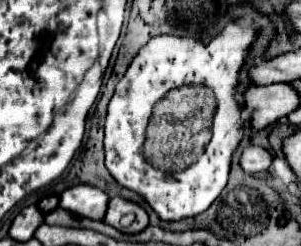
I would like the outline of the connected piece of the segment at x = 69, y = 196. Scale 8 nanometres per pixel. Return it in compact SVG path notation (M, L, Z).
M74 185L60 195L60 207L90 219L104 219L108 195L92 185Z

